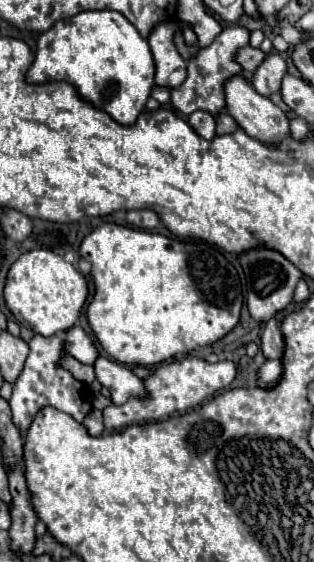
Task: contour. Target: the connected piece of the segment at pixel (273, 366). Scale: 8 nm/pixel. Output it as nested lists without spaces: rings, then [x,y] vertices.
[[[265,360],[259,368],[259,380],[261,380],[261,386],[267,386],[267,384],[275,384],[279,378],[281,378],[281,360]]]

